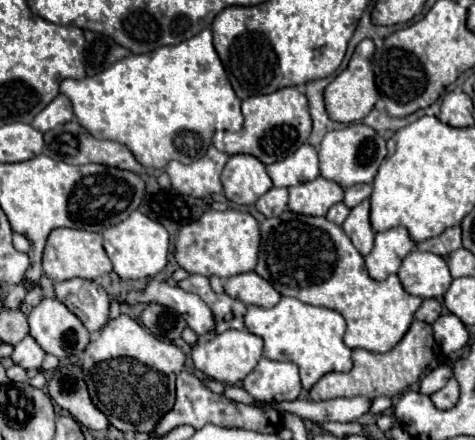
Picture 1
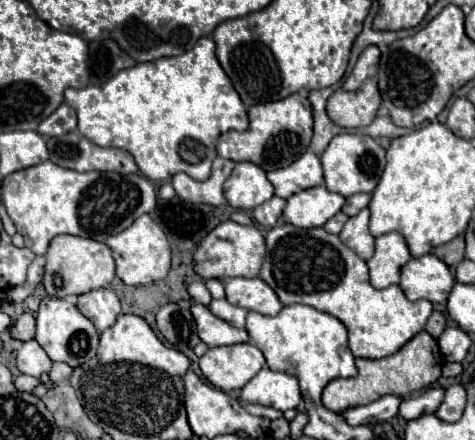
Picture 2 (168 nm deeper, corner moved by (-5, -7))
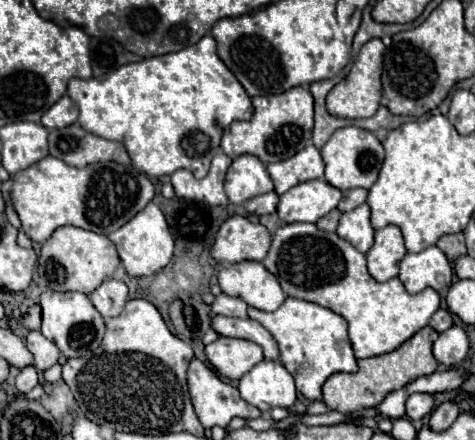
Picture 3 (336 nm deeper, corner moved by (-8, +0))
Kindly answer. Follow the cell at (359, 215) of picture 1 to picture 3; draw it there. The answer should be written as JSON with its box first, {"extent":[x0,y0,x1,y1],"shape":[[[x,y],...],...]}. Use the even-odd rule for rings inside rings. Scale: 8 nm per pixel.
{"extent":[336,204,374,254],"shape":[[[362,204],[354,208],[352,212],[344,212],[338,222],[336,234],[344,240],[348,240],[356,250],[362,254],[370,250],[374,244],[374,228],[370,224],[370,208],[368,204]]]}

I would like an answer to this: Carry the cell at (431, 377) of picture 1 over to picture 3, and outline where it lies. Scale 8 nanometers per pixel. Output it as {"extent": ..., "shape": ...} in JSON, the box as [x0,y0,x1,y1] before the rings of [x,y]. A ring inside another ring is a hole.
{"extent":[406,394,434,422],"shape":[[[412,394],[406,402],[406,416],[414,422],[428,416],[434,408],[434,398],[430,394]]]}

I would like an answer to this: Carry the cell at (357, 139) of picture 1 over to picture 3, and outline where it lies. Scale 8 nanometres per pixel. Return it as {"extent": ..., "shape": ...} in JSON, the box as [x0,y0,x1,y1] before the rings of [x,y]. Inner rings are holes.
{"extent":[320,126,384,192],"shape":[[[346,126],[336,130],[320,152],[326,164],[326,174],[324,174],[326,182],[332,184],[334,188],[340,188],[342,192],[350,188],[372,188],[384,162],[384,148],[380,140],[372,132],[356,126]]]}

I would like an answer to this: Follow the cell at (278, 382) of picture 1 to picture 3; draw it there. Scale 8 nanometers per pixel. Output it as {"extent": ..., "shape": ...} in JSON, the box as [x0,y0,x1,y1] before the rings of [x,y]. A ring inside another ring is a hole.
{"extent":[238,360,296,412],"shape":[[[262,360],[240,378],[238,390],[246,402],[262,412],[268,412],[276,406],[290,408],[296,400],[294,378],[280,362],[266,364],[266,360]]]}

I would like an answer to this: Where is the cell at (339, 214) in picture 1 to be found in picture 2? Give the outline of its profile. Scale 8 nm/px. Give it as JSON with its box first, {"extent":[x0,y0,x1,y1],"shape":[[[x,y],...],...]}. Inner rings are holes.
{"extent":[325,213,349,233],"shape":[[[337,213],[333,219],[329,219],[327,223],[325,223],[325,231],[329,231],[329,233],[339,233],[341,229],[343,229],[343,225],[345,225],[345,221],[347,221],[349,217],[345,215],[345,213]]]}

